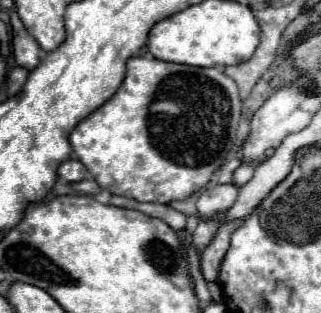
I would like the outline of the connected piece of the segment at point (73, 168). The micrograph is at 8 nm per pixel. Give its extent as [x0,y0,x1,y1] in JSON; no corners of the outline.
[58,159,88,183]

